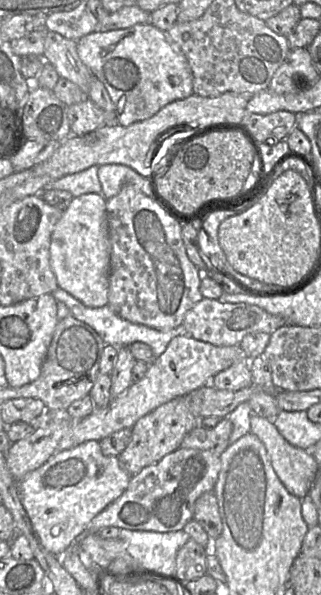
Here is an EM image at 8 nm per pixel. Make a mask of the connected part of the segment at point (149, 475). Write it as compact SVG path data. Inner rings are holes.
M180 447L175 451L165 455L158 463L151 464L149 466L144 467L139 473L133 475L130 479L129 485L125 492L109 504L103 511L101 511L98 515L96 515L91 522L89 523L87 529L78 535L75 539L75 545L78 545L79 549L79 542L88 534L90 533L98 533L104 527L118 527L120 529L129 529L129 530L141 530L141 531L155 531L155 532L174 532L183 530L185 525L193 519L194 517L194 506L196 500L205 492L213 491L218 480L219 472L221 469L221 460L220 456L215 455L214 453L208 450L199 450L199 449L192 449L192 448L183 448Z

